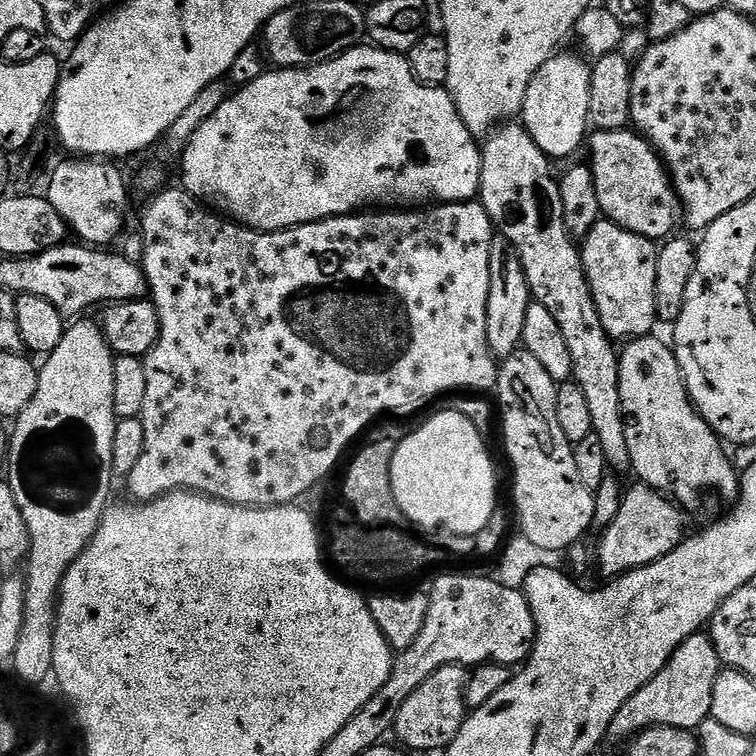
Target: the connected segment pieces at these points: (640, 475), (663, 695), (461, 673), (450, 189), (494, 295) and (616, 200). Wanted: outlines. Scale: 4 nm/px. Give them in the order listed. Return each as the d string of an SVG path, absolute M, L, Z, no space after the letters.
M649 334L647 336L638 336L635 340L627 341L623 345L622 351L619 353L620 358L620 397L622 398L622 410L624 411L624 429L626 430L626 446L630 450L630 468L634 473L636 471L635 479L642 484L649 484L655 492L663 492L665 496L671 498L689 517L692 516L696 520L704 520L703 522L715 522L725 515L731 509L732 505L736 503L736 499L740 497L740 477L741 473L738 471L733 457L724 453L725 445L722 443L719 436L704 419L701 418L696 407L692 405L692 399L688 397L686 390L686 382L682 370L678 366L678 358L675 352L667 343L664 344L656 337L656 334Z
M697 634L686 638L686 642L682 642L682 646L678 646L676 653L668 659L666 666L662 666L662 670L658 670L658 674L642 686L642 690L632 695L618 714L614 714L607 739L624 742L637 736L643 728L653 728L655 724L699 729L700 723L712 715L714 682L721 671L722 665L711 635Z
M463 664L442 666L434 670L434 674L430 674L430 678L426 678L426 682L422 682L422 686L418 686L414 694L410 694L410 698L406 698L402 710L398 710L394 729L394 736L401 740L399 743L405 749L408 747L416 752L439 753L454 742L470 712L466 702L468 673L469 669Z
M375 46L364 47L351 48L350 51L343 52L332 60L312 64L308 68L265 71L264 75L259 76L257 80L250 82L235 94L229 95L228 99L222 102L222 106L218 106L218 110L214 110L214 114L210 114L210 118L206 118L202 126L198 126L198 130L183 149L182 187L184 191L190 193L198 202L207 202L213 209L223 213L227 219L258 232L281 232L287 228L297 228L303 224L328 220L332 216L356 214L364 209L416 210L421 206L475 201L480 191L480 178L483 174L483 164L480 161L482 148L477 137L473 136L466 126L466 122L462 122L451 94L443 87L432 88L428 84L418 83L407 59L401 53L387 52L386 49Z
M493 239L490 250L490 298L486 314L486 338L493 356L507 358L521 351L524 342L522 330L526 330L526 310L531 303L532 290L524 273L520 255L509 240Z
M599 130L593 131L590 136L590 144L592 140L592 160L590 159L590 167L594 174L594 186L598 186L598 206L600 207L601 213L607 219L613 220L618 226L622 226L626 230L630 230L634 234L644 236L647 240L653 242L663 242L673 235L672 232L676 228L676 220L681 219L682 209L679 200L676 199L676 190L672 185L672 178L668 173L668 169L664 165L664 161L661 160L659 153L656 152L655 148L640 135L639 131L636 130L621 130L619 132L602 132Z

